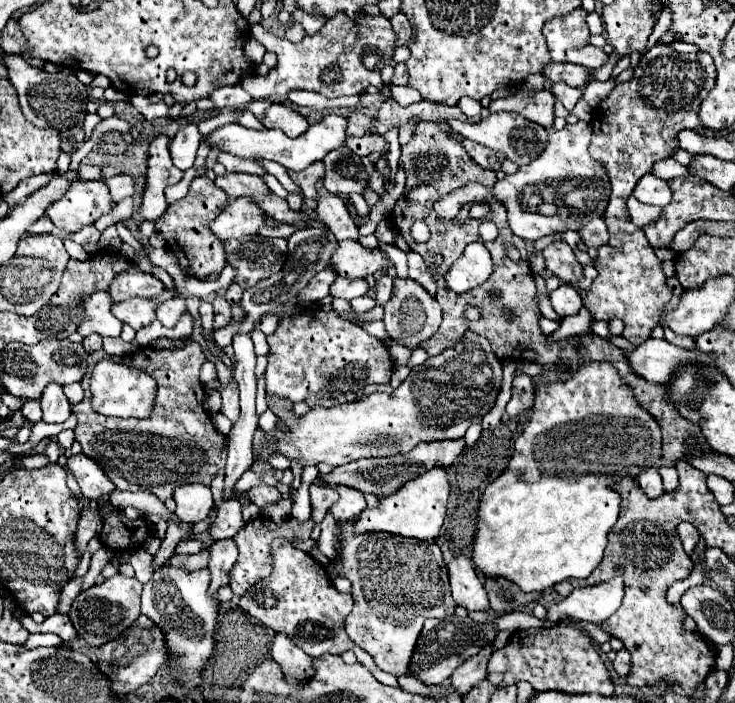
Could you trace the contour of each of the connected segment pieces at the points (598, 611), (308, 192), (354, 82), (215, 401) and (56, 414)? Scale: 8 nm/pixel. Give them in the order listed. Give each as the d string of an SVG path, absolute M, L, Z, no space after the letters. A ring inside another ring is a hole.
M612 579L598 585L588 585L574 589L564 601L550 607L546 621L558 623L566 617L578 621L590 621L594 625L604 623L610 615L616 613L624 597L622 579Z
M314 161L312 165L308 165L304 171L288 171L290 179L302 189L304 197L310 197L310 199L316 199L316 189L314 189L314 183L316 179L320 179L324 175L324 163L322 161Z
M364 15L356 21L350 17L332 17L332 21L326 21L316 35L304 37L300 43L280 39L264 31L262 25L252 25L250 33L256 41L278 55L278 65L268 75L246 77L240 83L242 89L254 99L266 99L270 95L286 99L290 91L316 91L326 99L334 99L342 95L362 95L368 85L382 89L384 83L380 81L378 71L392 65L392 55L396 49L396 31L384 15Z
M208 389L206 391L206 397L203 405L206 412L212 416L220 412L222 399L219 392L213 389Z
M50 383L42 393L42 421L46 423L62 423L70 417L70 401L62 391L62 385Z

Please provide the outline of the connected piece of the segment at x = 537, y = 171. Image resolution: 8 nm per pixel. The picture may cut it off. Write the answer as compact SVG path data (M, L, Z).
M584 121L566 125L562 131L552 129L548 147L538 159L522 165L514 175L496 181L488 195L504 203L514 235L526 241L536 241L554 233L564 235L568 229L580 231L590 219L604 217L610 191L608 175L604 167L590 157L588 145L590 125Z

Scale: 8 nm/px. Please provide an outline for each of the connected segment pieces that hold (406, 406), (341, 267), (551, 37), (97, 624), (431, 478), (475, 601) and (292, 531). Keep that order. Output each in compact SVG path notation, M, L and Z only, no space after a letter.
M468 331L454 347L444 349L436 357L428 357L424 365L414 367L410 375L400 383L398 389L394 389L390 395L388 393L370 393L362 401L348 403L348 405L338 405L338 407L314 407L308 411L306 417L296 419L292 415L292 403L284 401L280 397L266 397L268 399L268 409L274 411L284 423L290 427L292 435L286 435L276 429L276 437L280 441L278 451L284 453L288 459L298 459L304 467L306 465L318 465L318 463L328 463L332 467L346 465L356 459L370 459L370 457L390 457L392 453L398 451L410 451L414 449L420 441L436 441L436 439L460 439L464 437L466 429L474 423L480 423L482 417L494 407L498 391L502 387L502 363L500 359L492 353L490 341L476 335L474 331Z
M346 239L340 241L340 249L336 249L336 257L332 257L332 267L342 277L368 277L378 271L394 267L392 261L376 247L364 247L358 241Z
M576 9L560 21L548 21L544 25L544 37L552 55L552 61L564 63L568 49L580 49L588 45L590 31L586 25L586 11Z
M122 573L106 579L100 585L92 585L90 589L78 593L78 597L72 603L72 609L68 617L72 619L78 635L94 647L100 647L112 639L116 639L124 629L132 625L132 621L140 615L140 593L142 583L136 577L126 577Z
M434 467L426 471L424 475L408 481L398 493L392 497L380 497L380 505L376 509L364 509L356 521L356 531L386 531L402 537L412 537L412 539L422 539L422 541L434 541L440 531L442 523L446 519L446 509L448 509L448 499L450 499L450 481L448 481L448 471L446 467Z
M464 555L452 559L448 563L448 575L452 585L452 597L456 605L466 607L468 611L486 611L488 609L488 597L482 585L482 579L478 577L472 561Z
M258 517L258 519L252 519L246 523L244 529L238 531L238 535L234 537L236 545L238 545L238 561L234 563L234 569L230 571L230 587L236 595L242 595L244 591L248 591L256 581L268 577L274 569L274 559L272 559L272 541L276 537L284 537L288 541L294 541L294 539L302 539L302 541L308 541L310 539L310 533L312 533L312 527L314 523L308 521L304 525L296 523L296 519L288 519L286 523L282 525L276 525L272 523L270 519L264 519L264 517Z

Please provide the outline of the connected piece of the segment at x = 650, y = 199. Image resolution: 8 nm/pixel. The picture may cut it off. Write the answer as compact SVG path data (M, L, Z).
M648 173L634 187L634 197L638 197L638 201L642 203L666 207L672 201L672 189L668 187L668 181Z

